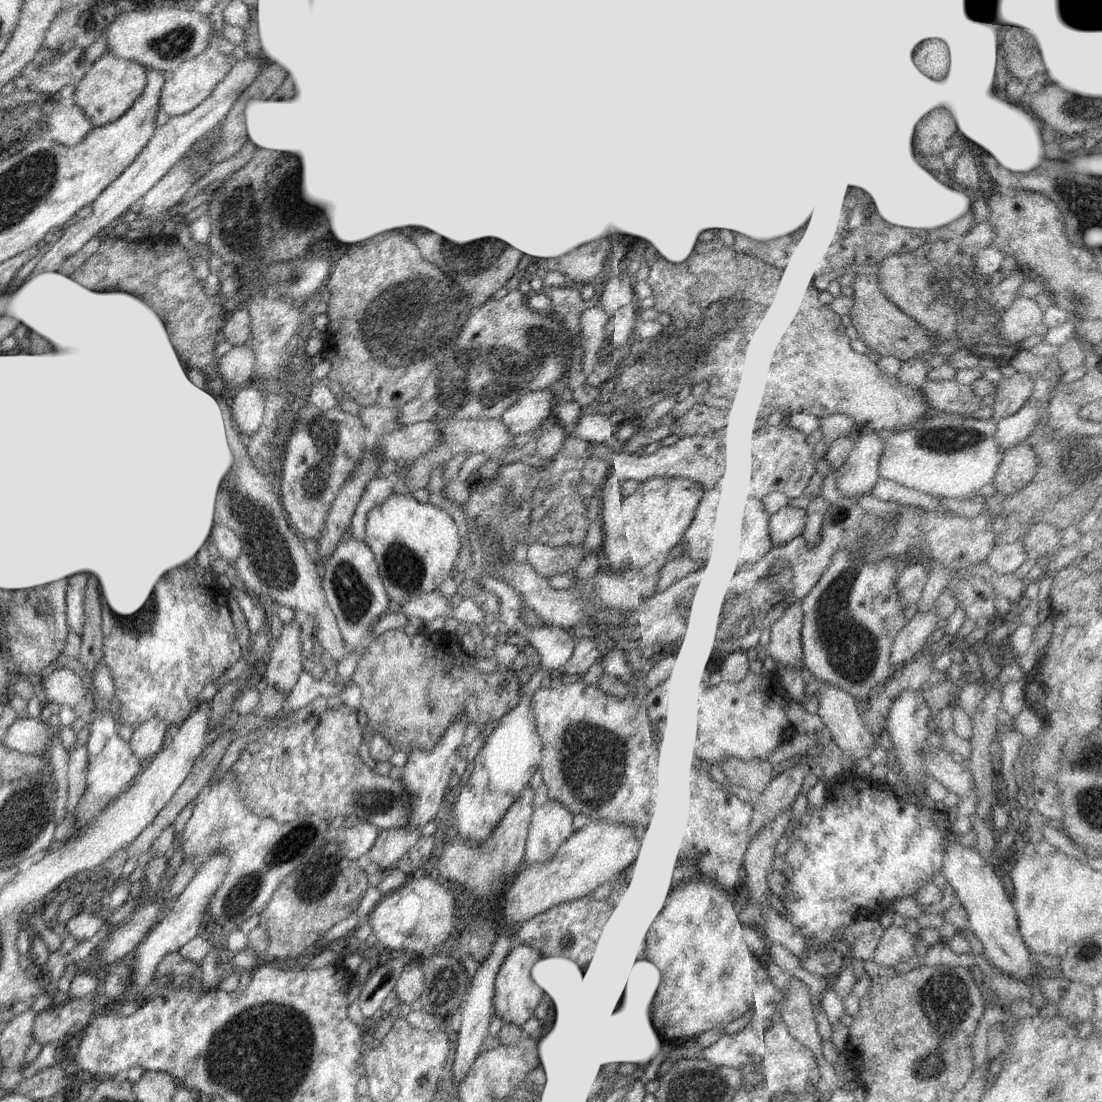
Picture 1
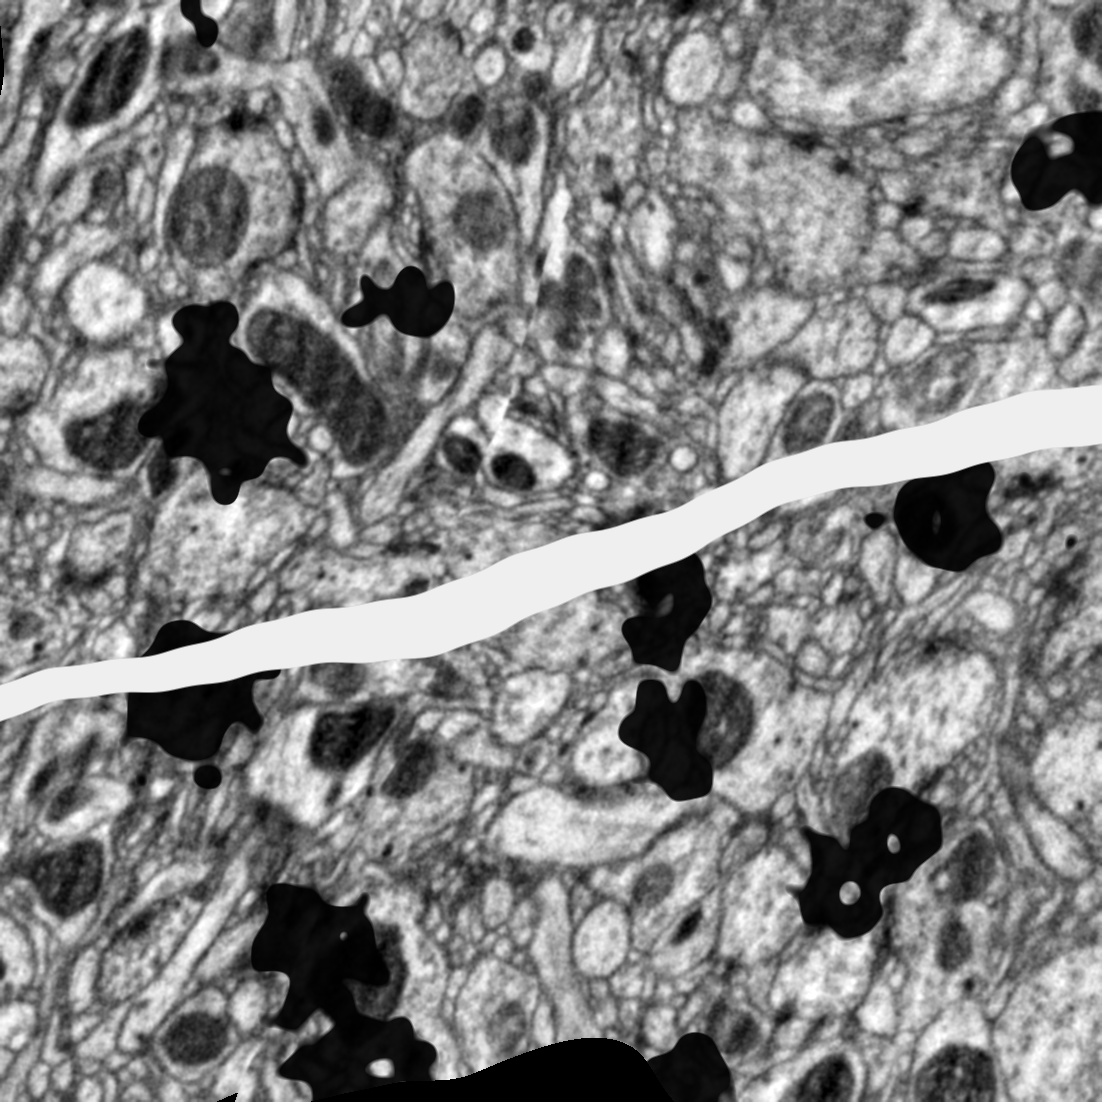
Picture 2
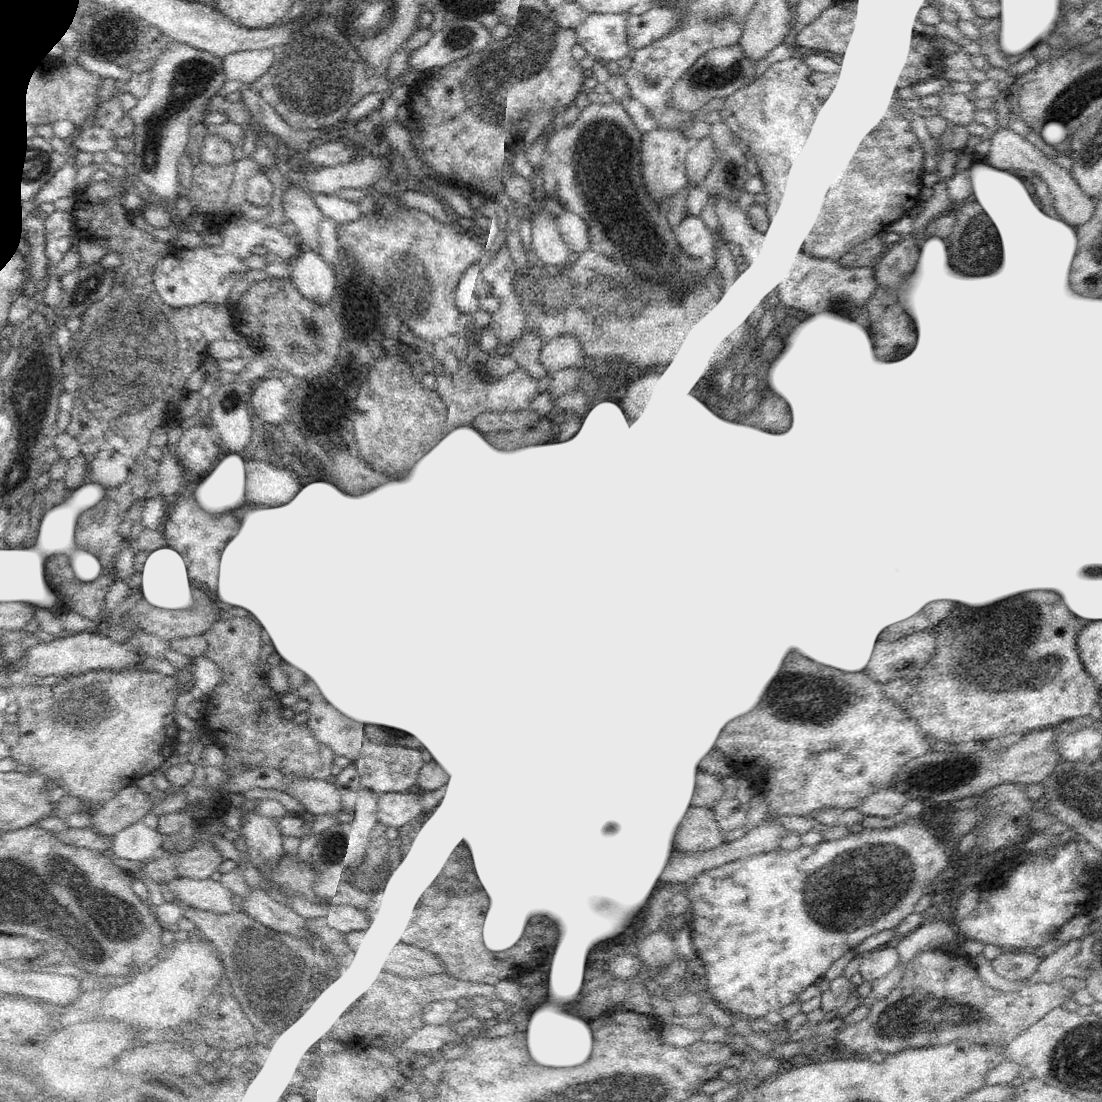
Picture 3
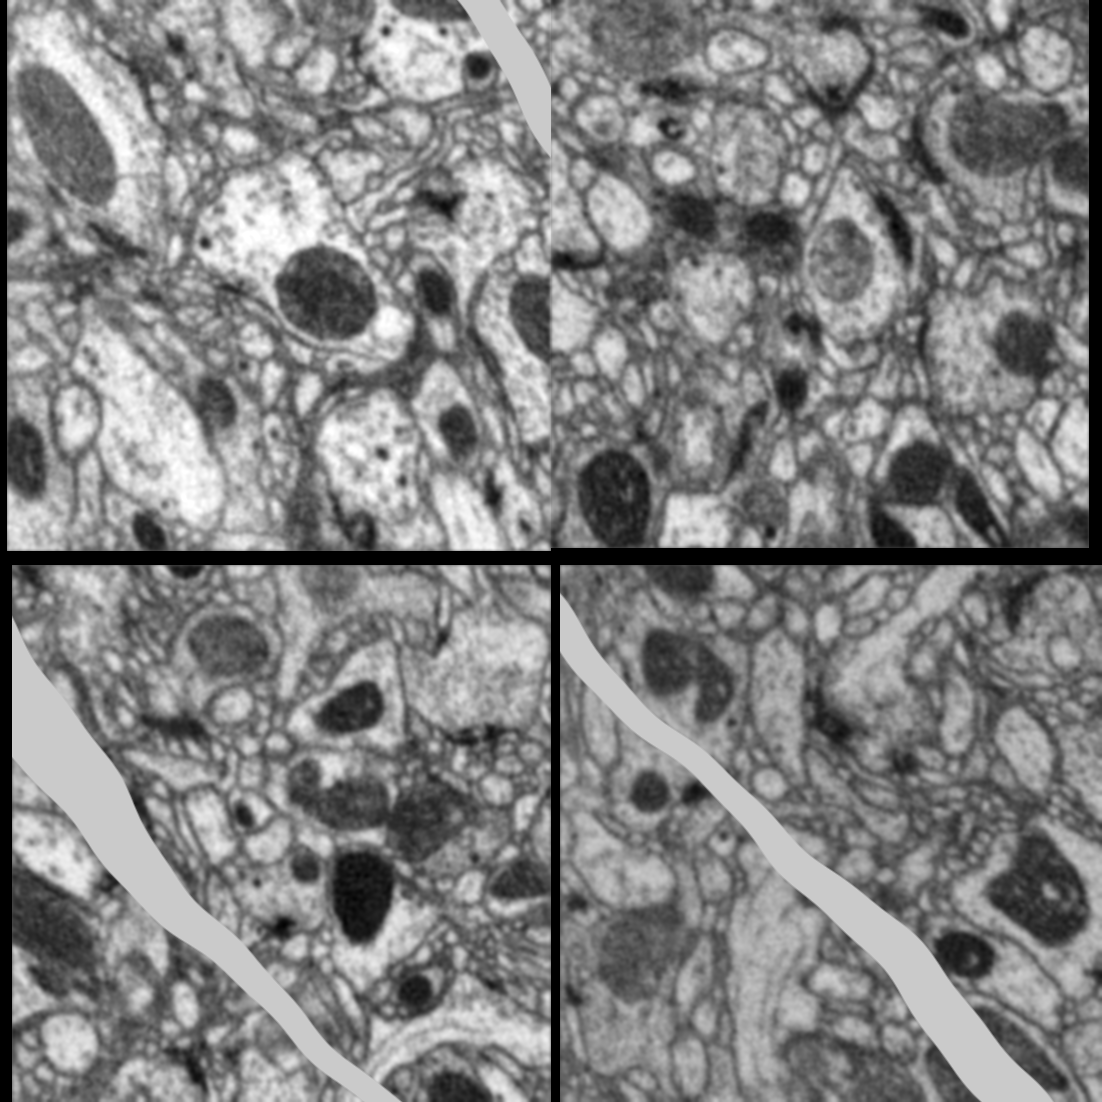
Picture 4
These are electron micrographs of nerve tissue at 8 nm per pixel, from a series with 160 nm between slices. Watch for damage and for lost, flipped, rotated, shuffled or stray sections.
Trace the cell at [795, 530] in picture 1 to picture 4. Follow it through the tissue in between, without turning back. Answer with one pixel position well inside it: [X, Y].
[900, 1043]

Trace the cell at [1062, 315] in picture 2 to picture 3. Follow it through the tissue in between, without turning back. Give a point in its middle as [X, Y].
[404, 958]

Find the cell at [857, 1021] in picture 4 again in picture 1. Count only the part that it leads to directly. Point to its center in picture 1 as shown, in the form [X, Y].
[857, 477]

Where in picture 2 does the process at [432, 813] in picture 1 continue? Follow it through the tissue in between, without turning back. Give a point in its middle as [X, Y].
[528, 701]

